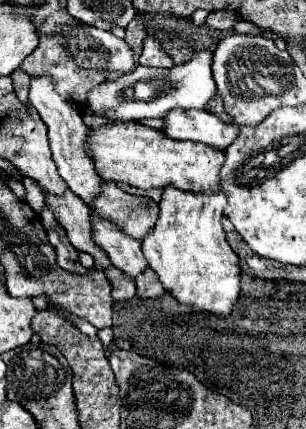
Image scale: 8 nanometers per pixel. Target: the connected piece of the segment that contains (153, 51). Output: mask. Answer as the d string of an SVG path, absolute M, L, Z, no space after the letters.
M146 37L144 39L144 49L142 49L142 55L140 55L140 65L170 69L174 65L174 61L168 55L162 55L160 43L158 43L156 37Z

